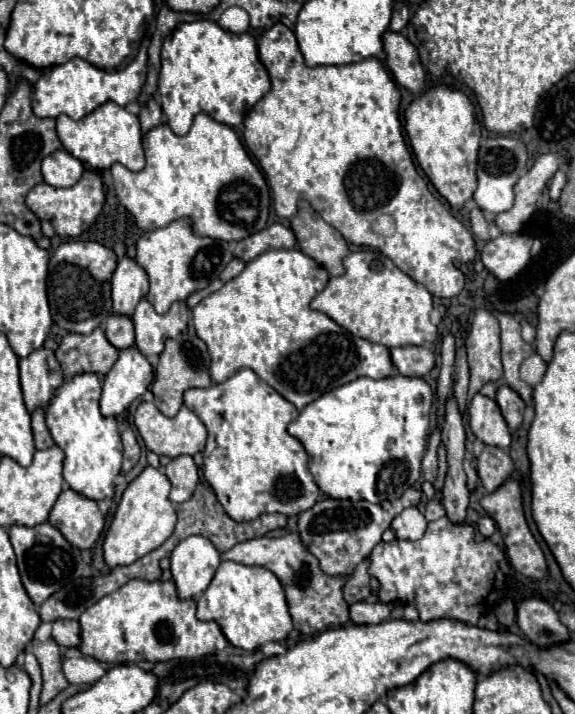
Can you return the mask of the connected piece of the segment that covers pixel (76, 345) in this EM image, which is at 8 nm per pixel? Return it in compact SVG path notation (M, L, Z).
M97 326L91 334L67 332L55 350L55 358L67 380L83 372L105 376L119 358L119 350L105 338L103 328Z

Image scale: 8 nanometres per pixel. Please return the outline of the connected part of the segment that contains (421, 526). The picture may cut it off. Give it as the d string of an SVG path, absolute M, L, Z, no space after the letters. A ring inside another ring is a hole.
M405 508L391 522L391 530L395 532L395 536L403 540L419 540L425 528L427 528L427 520L417 508Z

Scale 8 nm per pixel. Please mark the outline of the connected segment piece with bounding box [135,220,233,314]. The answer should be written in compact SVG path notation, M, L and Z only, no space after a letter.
M177 220L167 228L145 232L137 240L135 248L135 260L147 272L151 284L147 300L153 304L157 314L165 314L173 302L187 300L191 294L207 288L211 278L217 278L217 270L223 272L225 264L233 258L233 252L227 242L195 236L187 220Z

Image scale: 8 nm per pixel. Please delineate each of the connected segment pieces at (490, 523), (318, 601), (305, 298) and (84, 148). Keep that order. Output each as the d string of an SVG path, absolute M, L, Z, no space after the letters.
M481 516L477 522L477 528L485 538L489 538L495 532L495 520L491 516Z
M291 532L287 536L279 538L253 538L235 544L231 550L221 554L221 560L233 560L247 566L263 566L271 570L281 586L285 588L289 612L293 616L293 626L301 634L317 634L327 628L343 626L349 622L349 604L343 598L343 584L349 576L329 576L321 570L319 560L307 550L301 536L297 532Z
M273 248L257 256L255 260L245 264L245 270L229 280L221 290L213 292L205 300L201 300L193 310L193 324L197 336L207 344L211 356L211 378L213 382L223 382L233 376L239 368L255 370L269 386L273 386L283 398L293 402L297 410L303 410L309 402L319 396L349 384L357 378L389 378L395 376L395 366L391 362L391 352L387 346L375 344L371 340L363 340L341 328L327 314L313 310L311 300L327 286L329 274L327 270L301 252L299 248L283 250Z
M115 102L101 104L97 110L93 110L81 120L71 120L69 116L61 114L57 118L57 134L65 150L71 152L71 156L75 156L77 160L81 160L93 170L107 170L115 162L123 164L131 172L139 172L145 166L145 156L143 156L143 146L141 146L143 132L141 132L139 118L129 114L123 106Z

